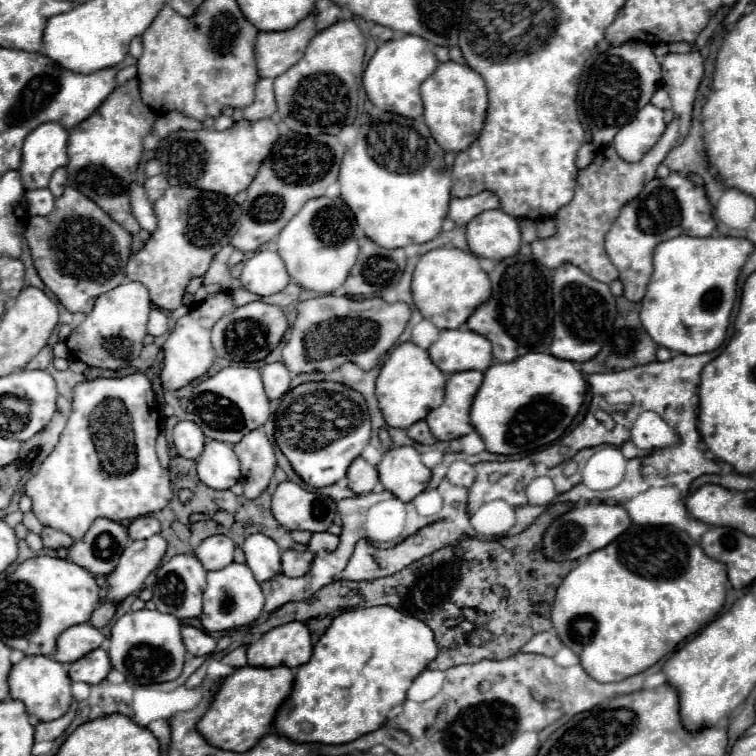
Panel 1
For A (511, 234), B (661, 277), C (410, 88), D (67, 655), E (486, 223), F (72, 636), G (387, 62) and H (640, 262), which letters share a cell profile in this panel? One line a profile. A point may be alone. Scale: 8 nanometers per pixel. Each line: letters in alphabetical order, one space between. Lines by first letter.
A E
B
C G
D F
H

